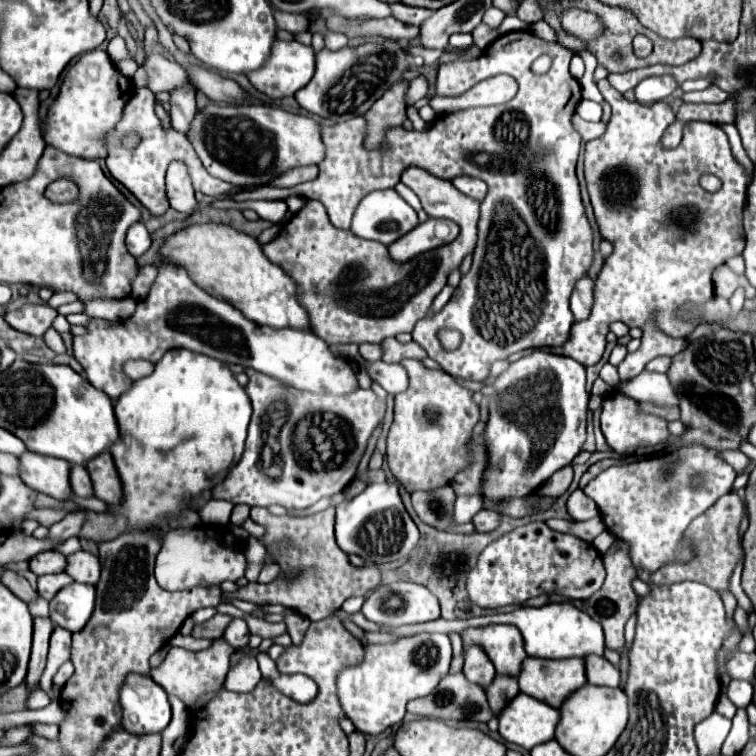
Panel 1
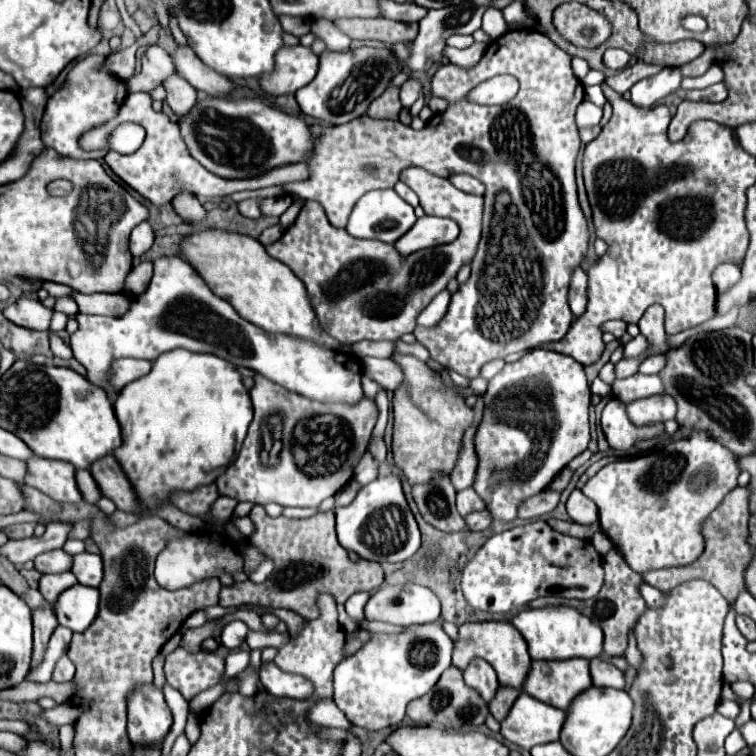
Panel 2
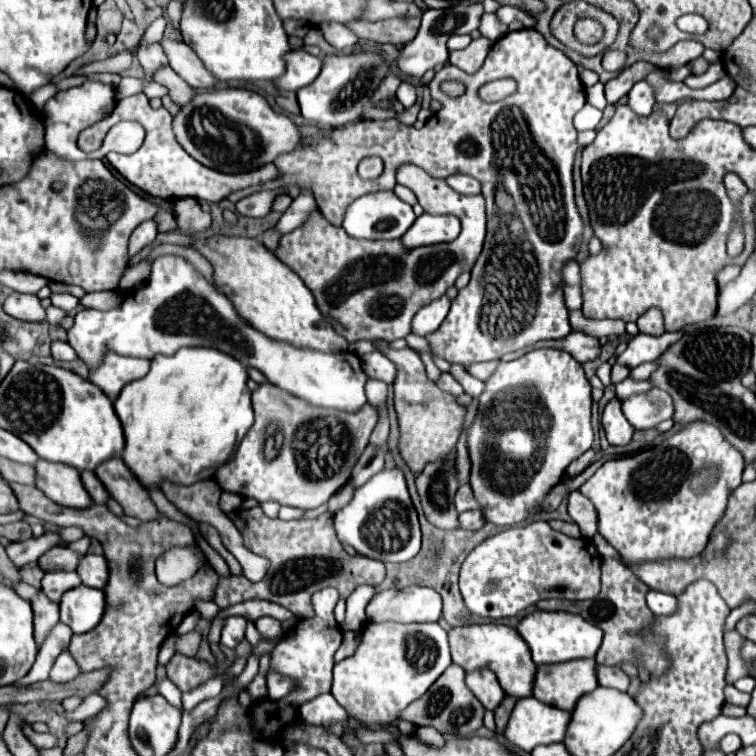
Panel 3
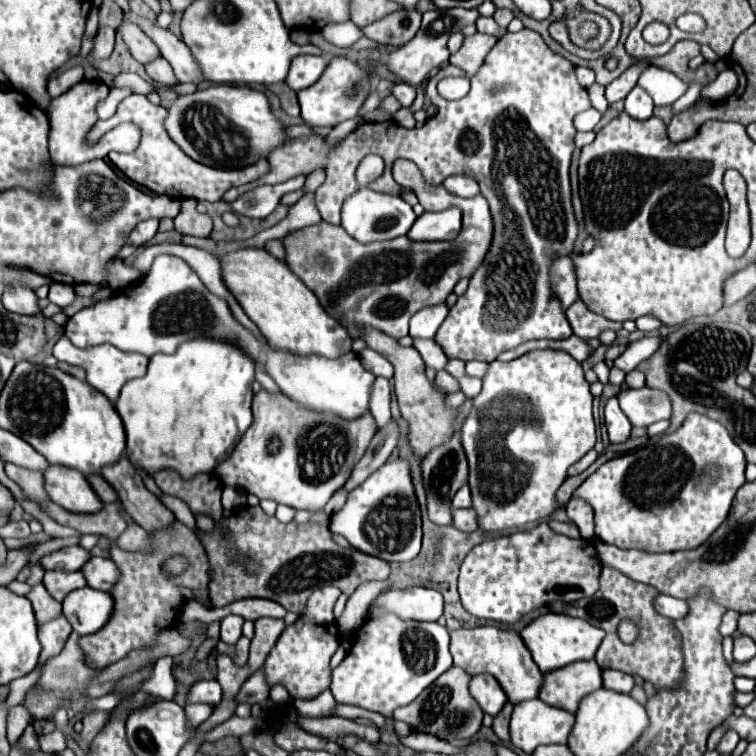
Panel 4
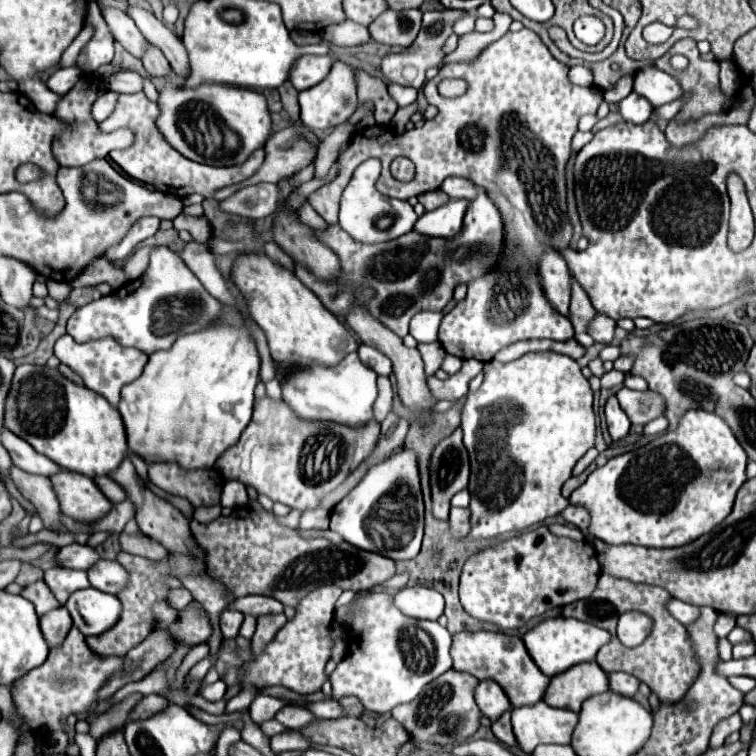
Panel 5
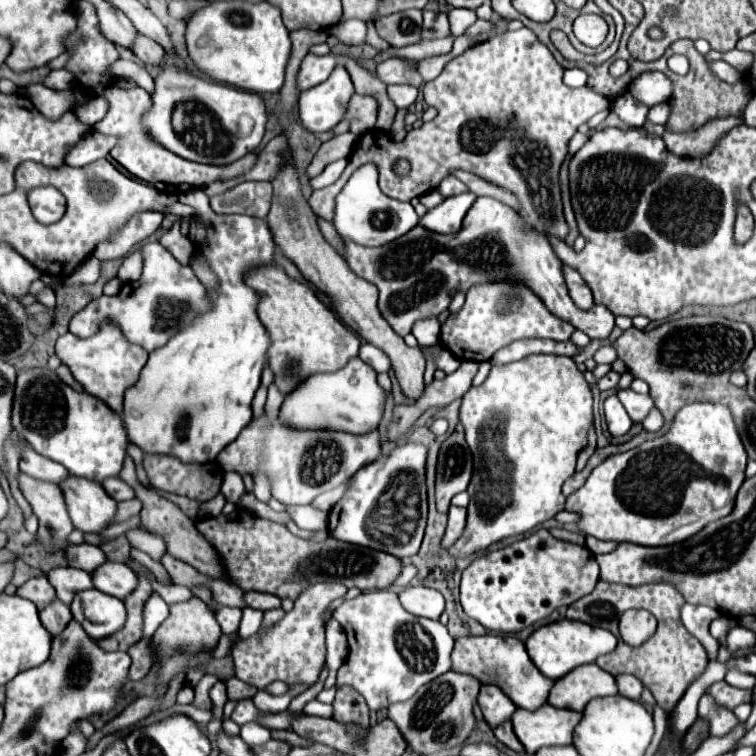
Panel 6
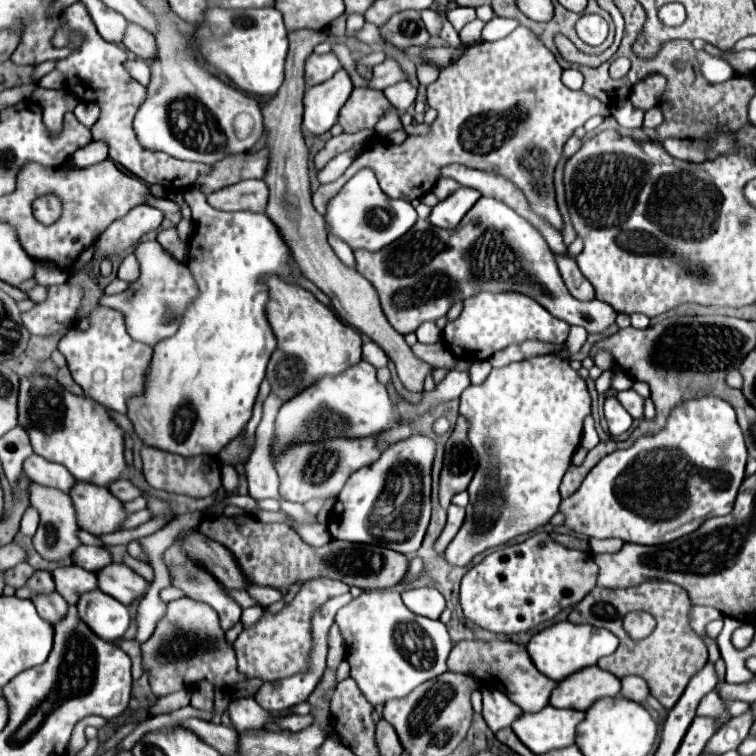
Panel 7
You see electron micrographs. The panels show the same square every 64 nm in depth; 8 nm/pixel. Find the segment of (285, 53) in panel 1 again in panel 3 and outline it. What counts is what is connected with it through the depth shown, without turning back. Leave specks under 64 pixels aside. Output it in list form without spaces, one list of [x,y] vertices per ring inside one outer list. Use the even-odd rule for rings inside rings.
[[[292,50],[284,58],[286,62],[286,72],[280,76],[280,80],[274,80],[274,86],[278,90],[290,90],[296,92],[316,80],[322,68],[322,58],[308,54],[306,50]]]

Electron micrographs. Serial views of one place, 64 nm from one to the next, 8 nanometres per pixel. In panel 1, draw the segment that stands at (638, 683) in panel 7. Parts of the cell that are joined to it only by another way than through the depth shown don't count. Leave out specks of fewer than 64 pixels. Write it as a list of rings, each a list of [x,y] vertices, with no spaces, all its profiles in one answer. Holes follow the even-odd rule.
[[[584,656],[588,684],[594,686],[620,686],[620,672],[604,656]]]

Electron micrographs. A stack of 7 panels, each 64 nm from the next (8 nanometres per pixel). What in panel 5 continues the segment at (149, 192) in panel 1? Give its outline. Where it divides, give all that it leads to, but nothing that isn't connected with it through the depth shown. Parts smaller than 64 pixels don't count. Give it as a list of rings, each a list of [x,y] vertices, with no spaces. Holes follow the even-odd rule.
[[[144,92],[120,94],[114,114],[108,120],[98,124],[100,132],[112,132],[112,130],[122,128],[122,126],[128,126],[128,128],[134,130],[136,142],[128,150],[110,152],[110,158],[134,180],[150,184],[150,186],[154,186],[154,188],[158,188],[162,192],[172,192],[172,194],[176,194],[180,198],[190,196],[190,194],[200,194],[206,200],[210,200],[214,196],[214,192],[218,192],[220,188],[230,186],[230,184],[238,184],[238,182],[250,178],[252,174],[256,174],[256,170],[264,162],[264,150],[256,150],[244,164],[230,166],[230,168],[216,168],[216,166],[204,166],[204,164],[192,162],[192,160],[180,156],[180,152],[176,152],[164,140],[164,136],[160,136],[160,130],[156,128],[156,116],[158,114],[160,114],[158,104],[150,102]]]

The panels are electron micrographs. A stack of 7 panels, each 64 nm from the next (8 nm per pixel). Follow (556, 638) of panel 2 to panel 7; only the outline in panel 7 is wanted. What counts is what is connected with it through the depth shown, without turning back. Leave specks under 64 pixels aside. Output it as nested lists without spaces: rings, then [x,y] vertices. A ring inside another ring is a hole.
[[[568,620],[556,622],[552,626],[540,630],[526,644],[526,650],[532,658],[532,662],[536,664],[536,668],[544,676],[548,676],[556,682],[578,672],[580,668],[594,666],[598,662],[598,658],[610,656],[616,648],[618,648],[618,638],[612,632],[608,632],[606,628],[594,628],[594,626],[588,626],[588,624],[572,624]]]

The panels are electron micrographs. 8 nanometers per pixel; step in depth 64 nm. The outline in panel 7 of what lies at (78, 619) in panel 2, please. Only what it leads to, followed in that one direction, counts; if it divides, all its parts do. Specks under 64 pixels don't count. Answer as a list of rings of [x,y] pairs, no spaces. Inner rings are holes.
[[[100,590],[86,592],[84,596],[80,596],[76,608],[84,624],[88,624],[88,628],[92,628],[92,632],[96,632],[96,636],[100,636],[102,640],[118,640],[128,630],[128,606]]]

